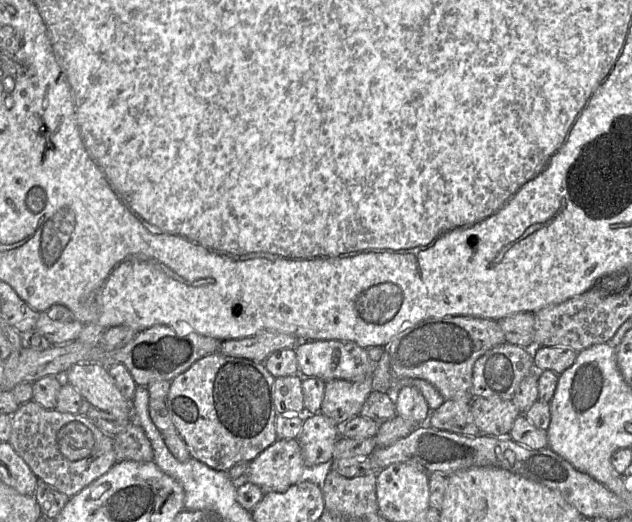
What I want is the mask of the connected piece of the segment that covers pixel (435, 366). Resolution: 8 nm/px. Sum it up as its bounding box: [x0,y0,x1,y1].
[384,316,505,402]

